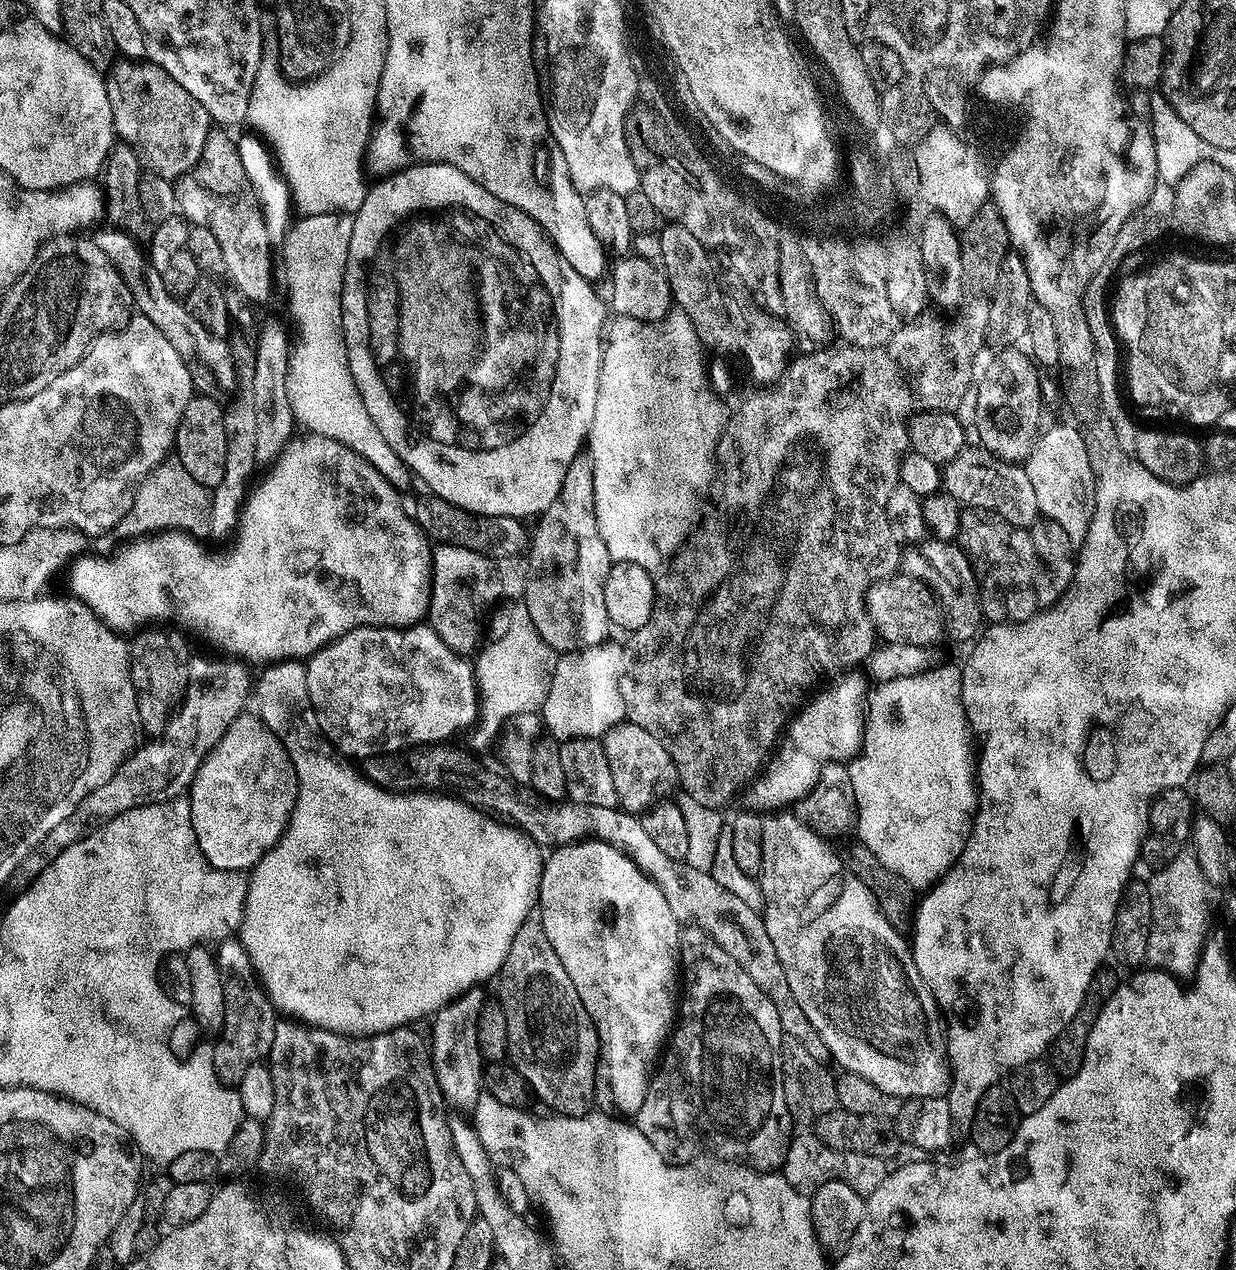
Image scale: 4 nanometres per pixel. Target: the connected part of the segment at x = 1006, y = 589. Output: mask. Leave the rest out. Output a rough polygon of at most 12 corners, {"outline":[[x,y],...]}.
{"outline":[[960,517],[958,543],[985,621],[1036,615],[1038,561],[1025,529]]}

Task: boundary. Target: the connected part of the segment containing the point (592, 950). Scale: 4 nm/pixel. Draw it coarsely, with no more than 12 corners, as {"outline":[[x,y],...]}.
{"outline":[[625,852],[544,861],[538,919],[632,1118],[678,1016],[682,925]]}

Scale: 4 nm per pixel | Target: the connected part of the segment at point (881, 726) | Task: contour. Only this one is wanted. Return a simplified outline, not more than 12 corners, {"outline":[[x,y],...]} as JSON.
{"outline":[[961,669],[879,685],[854,832],[914,890],[978,807]]}

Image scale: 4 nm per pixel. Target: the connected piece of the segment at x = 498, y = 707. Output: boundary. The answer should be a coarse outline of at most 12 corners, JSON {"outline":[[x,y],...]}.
{"outline":[[527,613],[474,660],[472,735],[495,745],[507,720],[543,709],[550,649]]}

